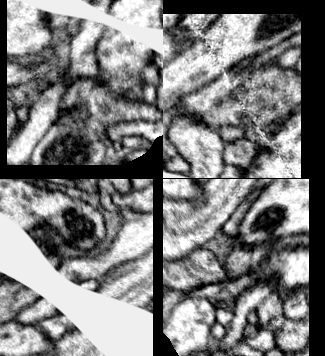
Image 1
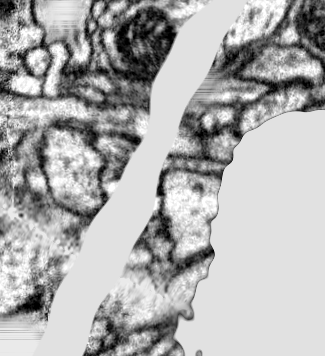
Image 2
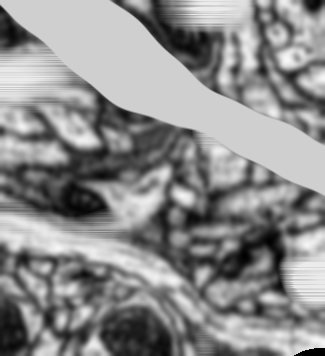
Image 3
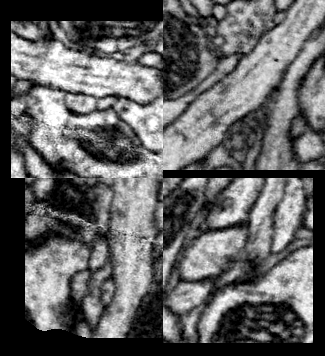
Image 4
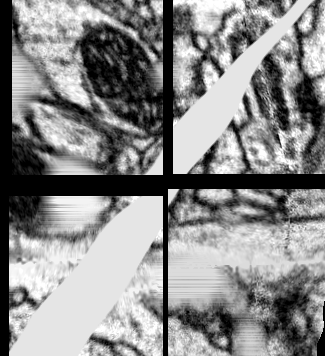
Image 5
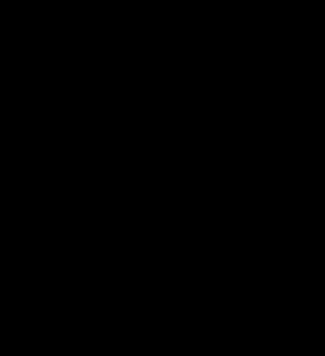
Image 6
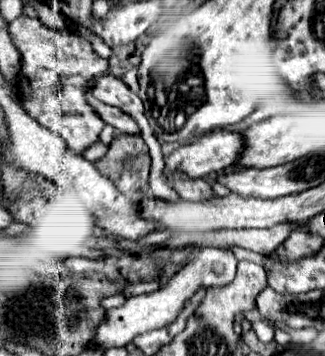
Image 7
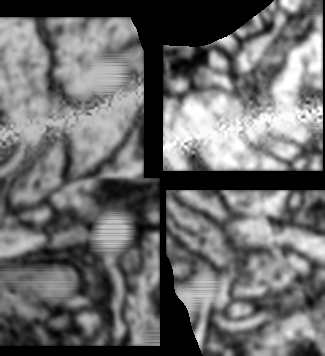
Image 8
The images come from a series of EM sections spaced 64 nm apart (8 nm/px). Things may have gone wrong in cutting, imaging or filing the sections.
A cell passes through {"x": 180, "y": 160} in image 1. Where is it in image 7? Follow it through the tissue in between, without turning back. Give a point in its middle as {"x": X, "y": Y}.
{"x": 191, "y": 190}

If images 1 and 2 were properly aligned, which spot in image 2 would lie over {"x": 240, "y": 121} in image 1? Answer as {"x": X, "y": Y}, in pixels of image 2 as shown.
{"x": 23, "y": 190}

